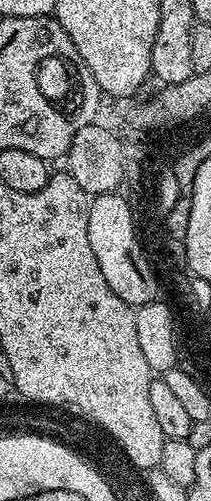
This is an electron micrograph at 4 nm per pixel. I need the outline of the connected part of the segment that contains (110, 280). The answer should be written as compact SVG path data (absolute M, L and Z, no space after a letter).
M121 193L92 196L87 217L87 238L91 240L91 250L95 253L95 261L99 261L99 269L107 285L111 285L111 290L123 297L129 307L136 309L154 302L153 275L149 275L149 267L145 267L141 251L137 251L137 243L133 243L129 205L130 200L124 199Z

